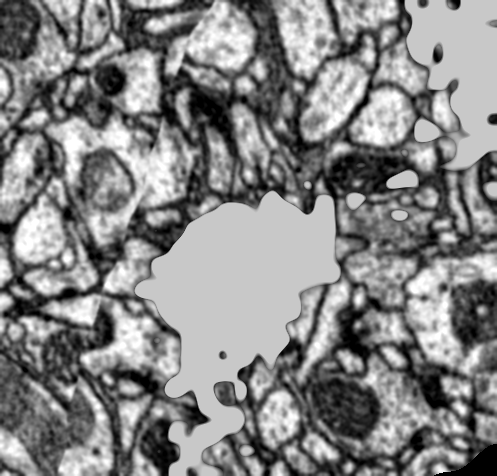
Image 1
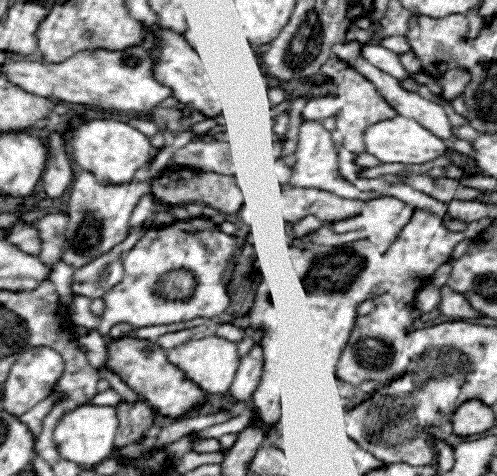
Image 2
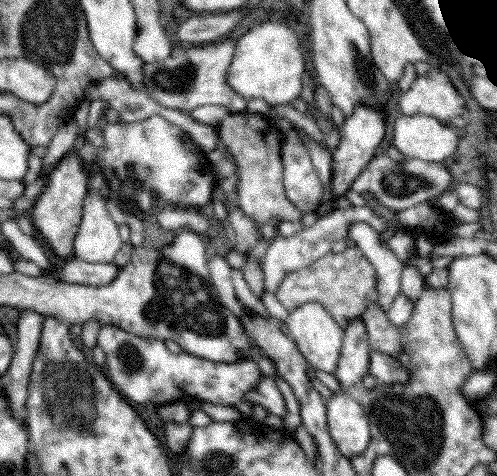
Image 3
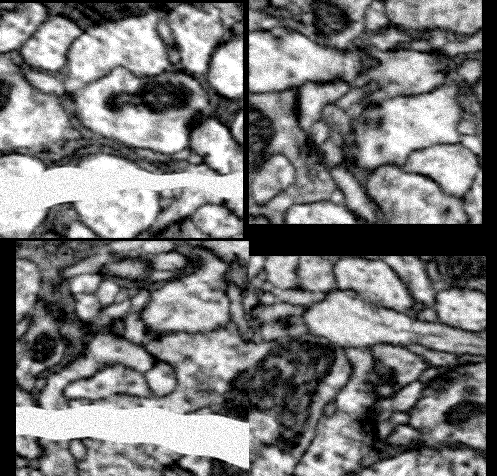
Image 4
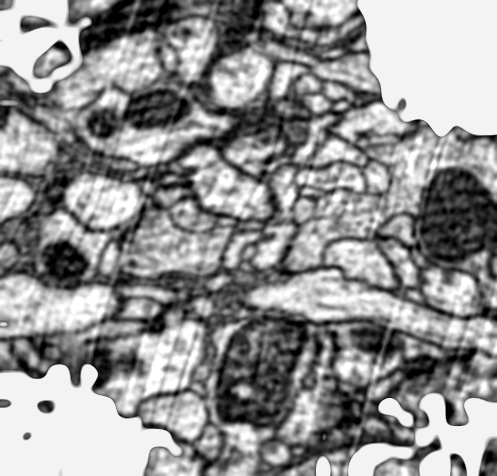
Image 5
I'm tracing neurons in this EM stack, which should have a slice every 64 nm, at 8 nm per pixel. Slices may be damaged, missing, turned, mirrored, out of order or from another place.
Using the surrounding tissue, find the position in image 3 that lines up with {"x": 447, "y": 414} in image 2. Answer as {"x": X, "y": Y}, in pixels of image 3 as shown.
{"x": 61, "y": 475}

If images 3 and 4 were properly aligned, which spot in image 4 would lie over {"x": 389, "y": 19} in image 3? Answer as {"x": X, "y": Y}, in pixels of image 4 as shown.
{"x": 108, "y": 39}

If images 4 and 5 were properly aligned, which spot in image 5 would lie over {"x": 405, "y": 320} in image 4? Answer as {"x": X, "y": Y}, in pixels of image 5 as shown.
{"x": 389, "y": 300}

